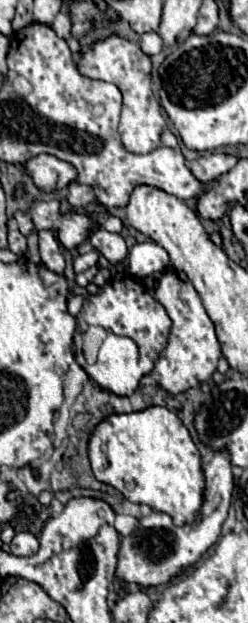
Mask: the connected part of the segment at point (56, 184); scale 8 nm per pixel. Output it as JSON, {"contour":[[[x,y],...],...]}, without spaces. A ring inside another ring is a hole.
{"contour":[[[50,154],[34,156],[26,162],[26,168],[34,180],[34,184],[44,192],[56,192],[68,188],[72,182],[76,182],[76,168],[64,160],[58,160]]]}

